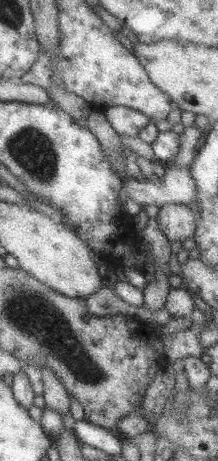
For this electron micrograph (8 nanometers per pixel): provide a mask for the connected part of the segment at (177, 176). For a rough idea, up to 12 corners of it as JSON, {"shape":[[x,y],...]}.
{"shape":[[166,165],[165,176],[126,178],[123,191],[141,206],[193,206],[190,169]]}

